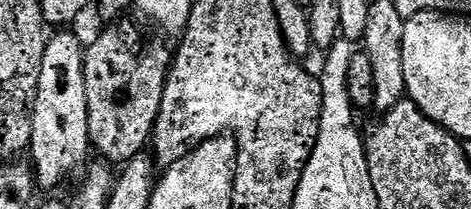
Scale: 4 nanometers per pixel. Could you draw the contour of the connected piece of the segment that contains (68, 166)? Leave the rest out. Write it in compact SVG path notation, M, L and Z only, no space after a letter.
M71 30L60 31L63 32L60 36L52 35L48 39L45 58L41 62L41 82L37 86L33 134L29 149L40 189L55 188L58 184L65 183L75 171L78 173L88 163L87 152L92 151L83 65L85 44L67 31Z

